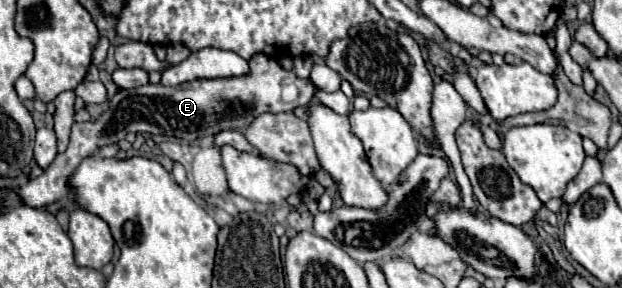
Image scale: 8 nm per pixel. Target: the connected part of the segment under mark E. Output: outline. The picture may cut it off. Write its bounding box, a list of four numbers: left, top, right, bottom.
[17,54,315,208]

